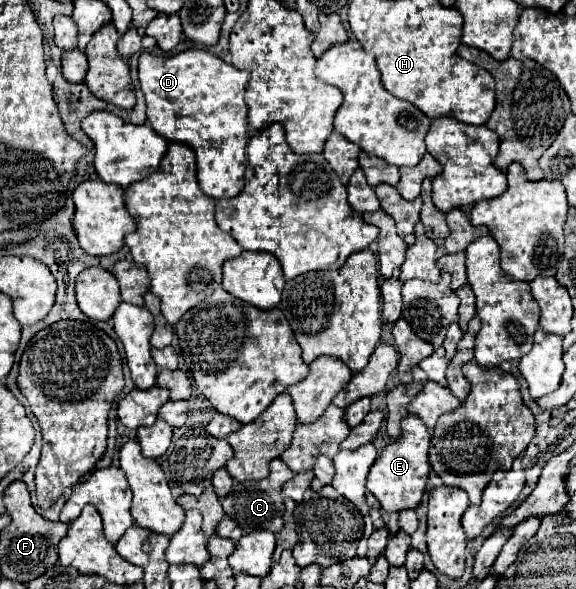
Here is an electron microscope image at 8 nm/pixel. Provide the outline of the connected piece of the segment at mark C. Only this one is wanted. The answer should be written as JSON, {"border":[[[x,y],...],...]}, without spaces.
{"border":[[[274,458],[270,462],[270,476],[260,482],[240,482],[234,484],[232,492],[222,500],[224,512],[242,528],[244,534],[254,532],[254,530],[268,530],[278,534],[284,526],[282,516],[284,516],[284,496],[282,496],[282,486],[294,476],[294,472],[282,462],[282,458]]]}

